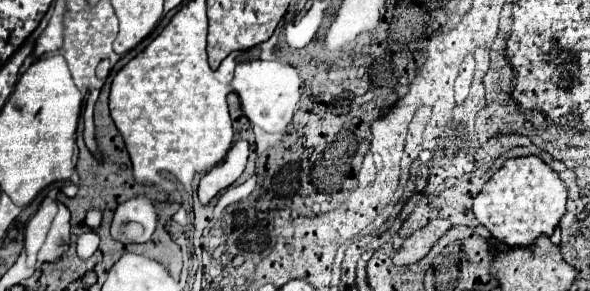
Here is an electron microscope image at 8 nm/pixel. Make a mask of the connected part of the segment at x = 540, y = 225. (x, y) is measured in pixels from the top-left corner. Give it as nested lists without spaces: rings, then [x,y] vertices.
[[[526,156],[526,158],[510,158],[504,162],[504,166],[484,184],[480,194],[474,198],[472,206],[478,222],[490,230],[490,234],[508,244],[508,246],[528,246],[538,236],[546,234],[552,236],[554,228],[558,226],[562,214],[566,212],[566,186],[558,178],[558,174],[548,168],[538,156]]]

